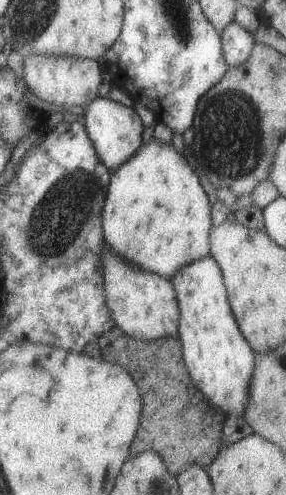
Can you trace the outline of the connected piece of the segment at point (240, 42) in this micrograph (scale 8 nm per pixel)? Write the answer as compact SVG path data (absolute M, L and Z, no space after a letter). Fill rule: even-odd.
M232 21L219 32L219 36L221 52L228 68L236 67L248 59L255 44L253 35L249 31Z

